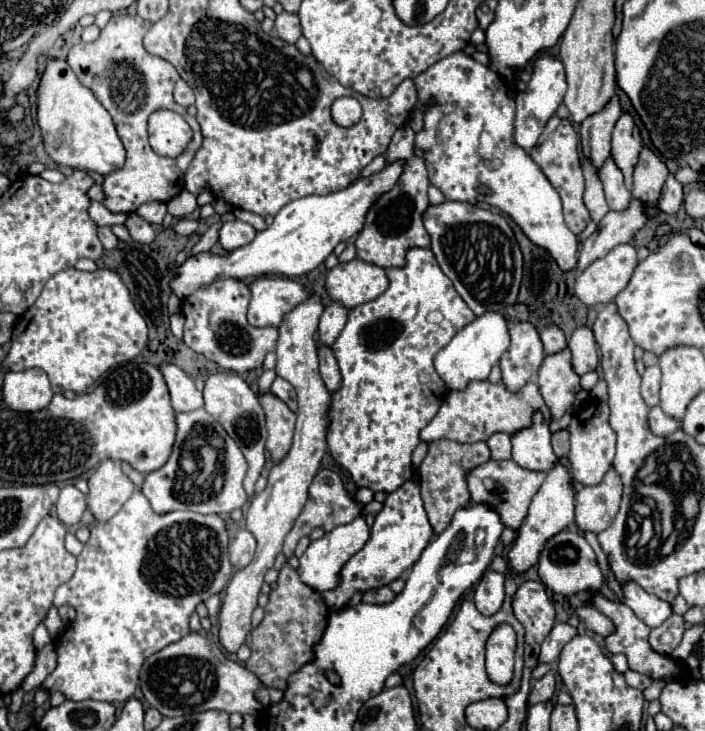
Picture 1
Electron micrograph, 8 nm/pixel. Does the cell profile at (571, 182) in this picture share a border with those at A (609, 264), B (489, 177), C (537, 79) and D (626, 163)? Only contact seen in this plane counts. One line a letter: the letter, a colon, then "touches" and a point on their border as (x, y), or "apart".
A: apart
B: touches (554, 189)
C: touches (541, 133)
D: apart

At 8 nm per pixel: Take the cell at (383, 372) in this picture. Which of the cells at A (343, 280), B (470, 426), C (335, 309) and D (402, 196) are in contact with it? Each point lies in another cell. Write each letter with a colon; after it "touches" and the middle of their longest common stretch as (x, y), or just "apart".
A: touches (375, 297)
B: touches (432, 418)
C: touches (342, 329)
D: touches (405, 255)

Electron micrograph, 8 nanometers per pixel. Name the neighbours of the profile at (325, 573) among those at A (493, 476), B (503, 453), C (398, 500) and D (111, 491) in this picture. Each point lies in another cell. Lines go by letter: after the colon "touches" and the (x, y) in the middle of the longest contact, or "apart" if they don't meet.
A: apart
B: apart
C: touches (346, 562)
D: apart

